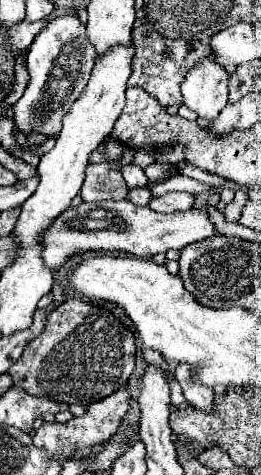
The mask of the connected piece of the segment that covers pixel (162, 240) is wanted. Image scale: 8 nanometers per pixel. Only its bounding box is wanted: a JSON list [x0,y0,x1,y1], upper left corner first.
[42,199,216,271]

